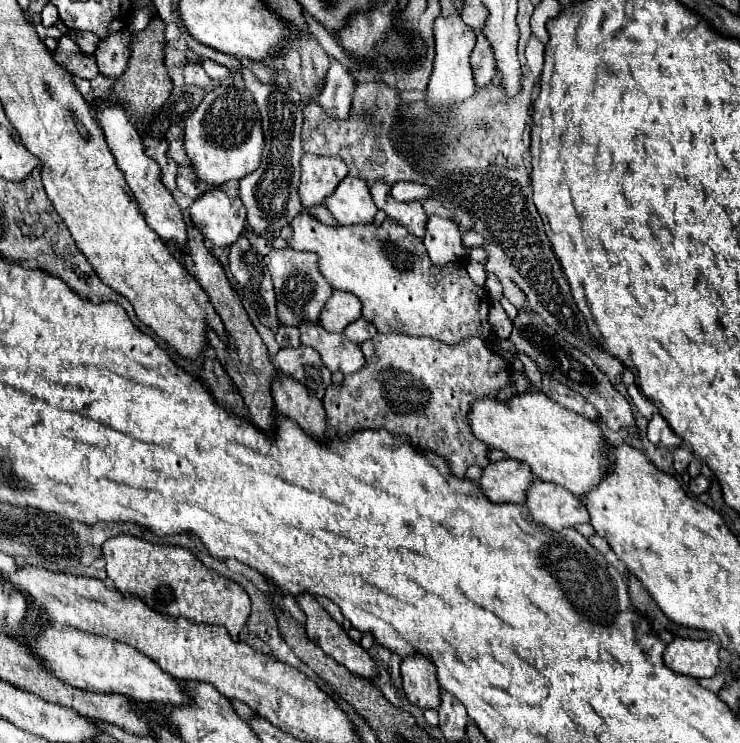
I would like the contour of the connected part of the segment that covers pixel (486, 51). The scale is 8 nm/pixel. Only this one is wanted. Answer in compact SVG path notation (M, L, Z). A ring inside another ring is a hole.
M477 33L477 45L471 55L471 67L473 67L473 77L477 87L485 87L493 81L495 77L495 55L493 49L483 33Z

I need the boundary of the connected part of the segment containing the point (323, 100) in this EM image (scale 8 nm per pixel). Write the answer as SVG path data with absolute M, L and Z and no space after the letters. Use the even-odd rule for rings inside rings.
M333 61L329 69L329 77L325 79L323 91L319 95L321 109L329 117L335 117L337 121L347 119L351 111L353 87L355 87L355 81L347 75L347 69L339 61Z

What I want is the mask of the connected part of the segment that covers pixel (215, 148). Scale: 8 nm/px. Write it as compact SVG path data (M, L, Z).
M217 87L209 91L201 105L185 121L185 151L195 163L197 177L209 185L223 185L231 179L243 179L261 163L265 137L261 129L261 115L247 89Z

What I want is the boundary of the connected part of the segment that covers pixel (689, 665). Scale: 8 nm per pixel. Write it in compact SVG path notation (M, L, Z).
M675 637L663 653L663 661L669 669L695 679L713 677L719 667L719 645L713 639L683 639Z

